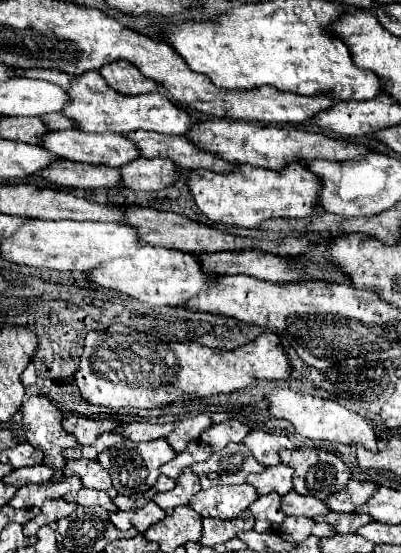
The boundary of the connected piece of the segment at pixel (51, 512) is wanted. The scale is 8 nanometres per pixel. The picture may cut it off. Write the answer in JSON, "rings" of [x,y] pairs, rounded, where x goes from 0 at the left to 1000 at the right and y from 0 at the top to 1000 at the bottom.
{"rings":[[[142,901],[142,904],[117,904],[107,915],[102,915],[102,926],[57,951],[57,966],[62,969],[87,969],[92,958],[112,948],[132,948],[162,933],[172,933],[192,915],[187,911],[172,911],[162,908],[157,901]]]}

